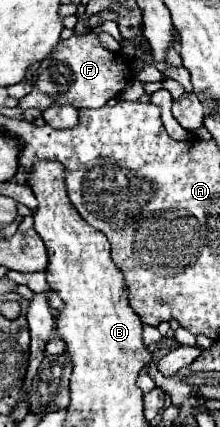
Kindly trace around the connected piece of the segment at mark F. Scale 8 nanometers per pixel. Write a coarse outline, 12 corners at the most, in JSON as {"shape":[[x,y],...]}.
{"shape":[[97,33],[41,61],[21,109],[103,107],[127,67]]}

